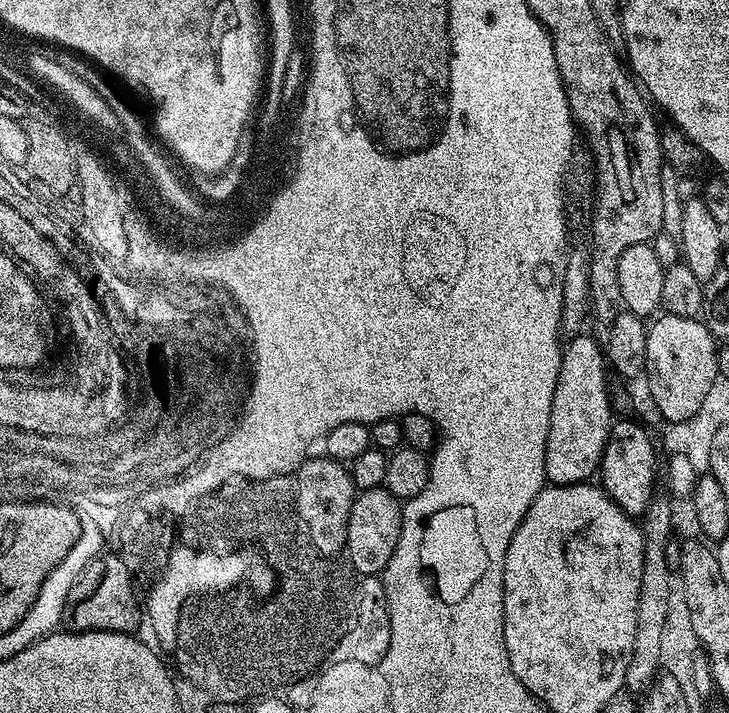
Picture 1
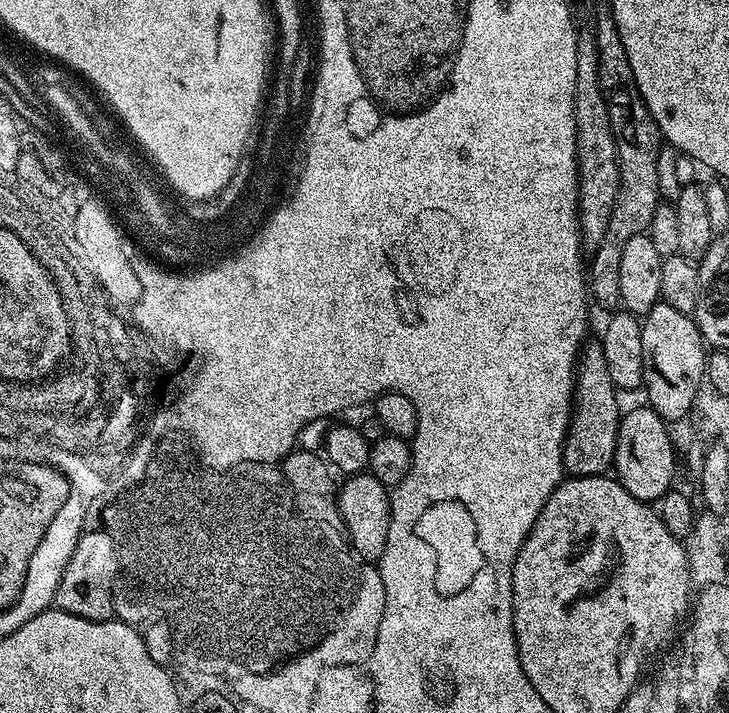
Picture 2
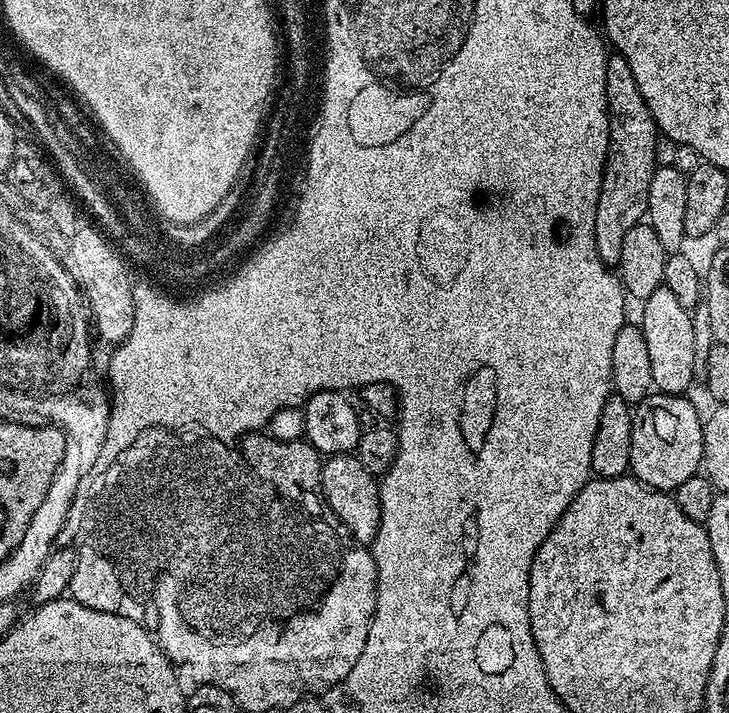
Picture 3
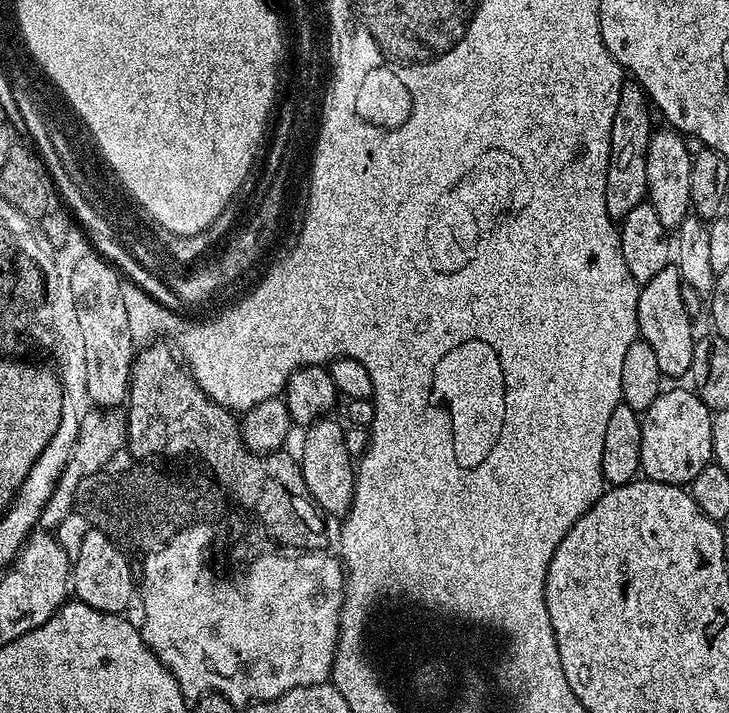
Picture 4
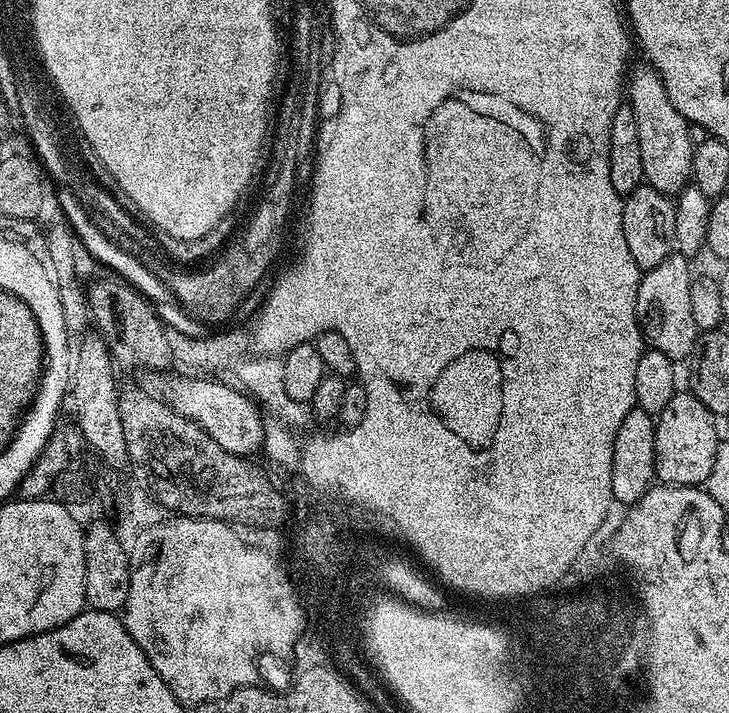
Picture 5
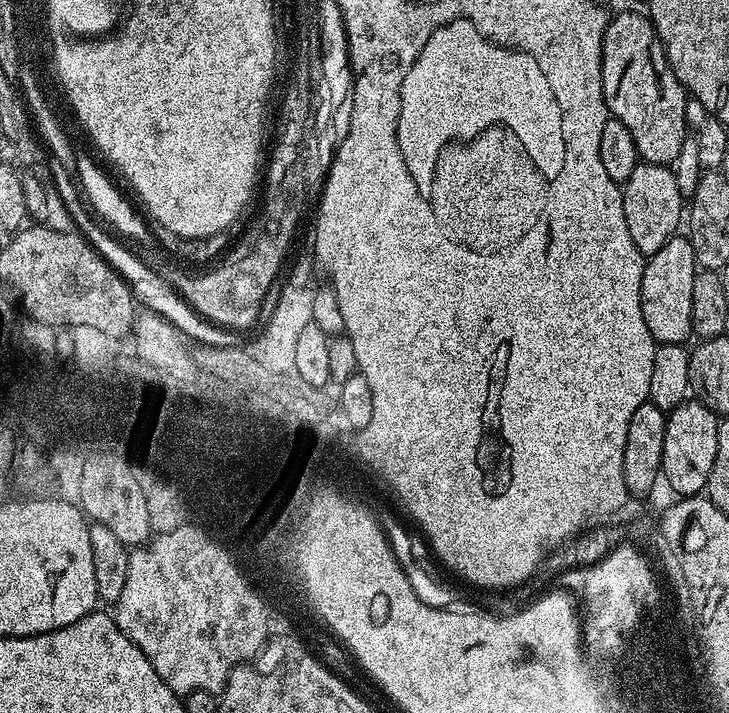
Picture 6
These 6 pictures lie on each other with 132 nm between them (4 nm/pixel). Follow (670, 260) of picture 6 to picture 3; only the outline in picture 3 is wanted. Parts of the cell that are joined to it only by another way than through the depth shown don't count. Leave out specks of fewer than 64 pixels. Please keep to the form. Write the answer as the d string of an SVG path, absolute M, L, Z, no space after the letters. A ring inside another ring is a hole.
M657 286L644 300L644 313L638 317L640 329L650 349L650 374L656 392L684 394L692 384L694 361L693 313L683 308L669 288Z

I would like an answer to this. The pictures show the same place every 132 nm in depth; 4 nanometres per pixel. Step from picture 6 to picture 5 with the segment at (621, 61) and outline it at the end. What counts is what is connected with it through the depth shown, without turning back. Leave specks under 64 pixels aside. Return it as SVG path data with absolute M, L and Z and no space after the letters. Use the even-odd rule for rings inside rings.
M640 62L634 68L626 76L626 104L634 110L634 122L638 126L644 183L662 194L676 198L692 178L693 129L688 120L682 118L678 110L674 110L674 102L670 102L670 94L666 94L666 86L662 86L662 78L652 69L651 64Z

